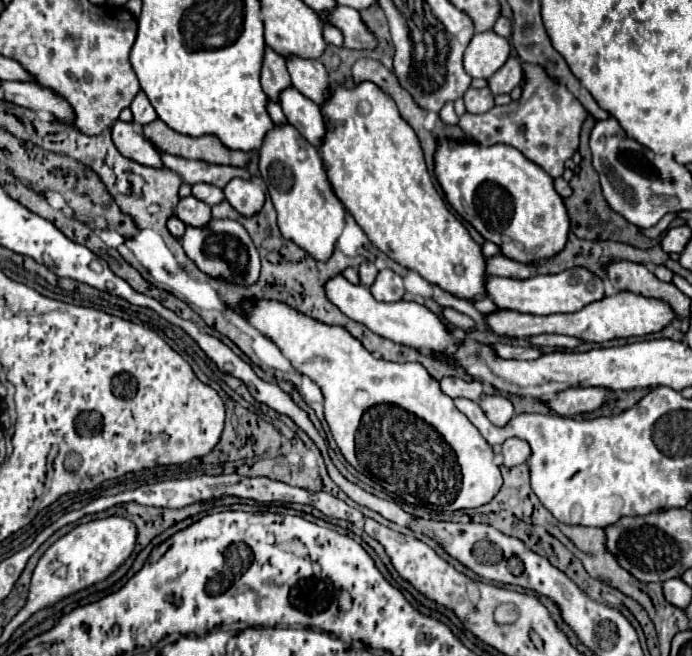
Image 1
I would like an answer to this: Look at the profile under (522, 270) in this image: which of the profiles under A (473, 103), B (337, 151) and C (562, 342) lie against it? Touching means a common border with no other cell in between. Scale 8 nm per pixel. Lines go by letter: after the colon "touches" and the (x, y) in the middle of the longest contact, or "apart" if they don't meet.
A: apart
B: touches (486, 267)
C: apart

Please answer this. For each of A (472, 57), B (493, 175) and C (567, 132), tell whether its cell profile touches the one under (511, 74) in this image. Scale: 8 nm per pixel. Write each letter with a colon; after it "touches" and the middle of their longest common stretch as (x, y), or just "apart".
A: touches (499, 67)
B: apart
C: touches (521, 73)

